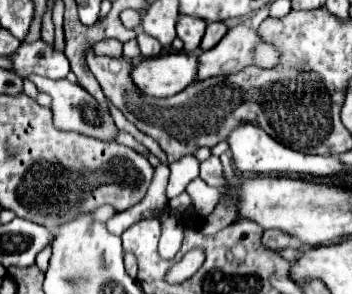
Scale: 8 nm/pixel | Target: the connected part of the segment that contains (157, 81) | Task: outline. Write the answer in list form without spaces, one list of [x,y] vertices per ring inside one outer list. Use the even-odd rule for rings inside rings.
[[[170,51],[140,61],[138,67],[132,69],[132,81],[148,97],[172,97],[196,79],[196,71],[196,55]]]

